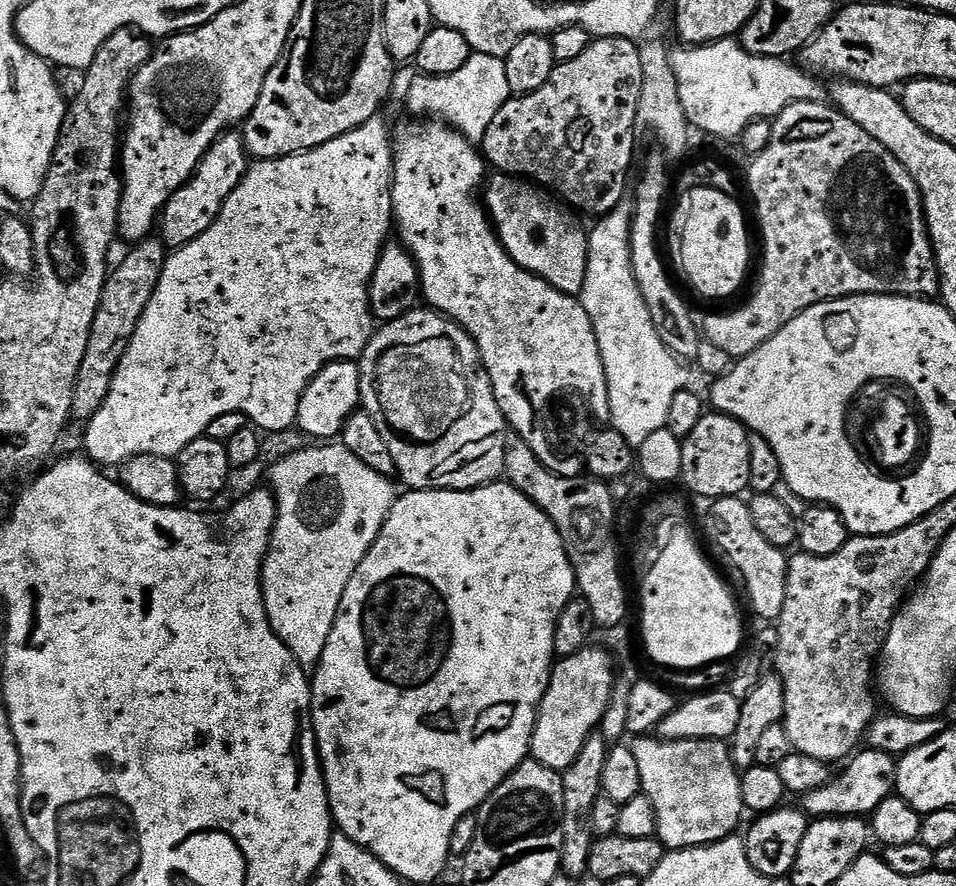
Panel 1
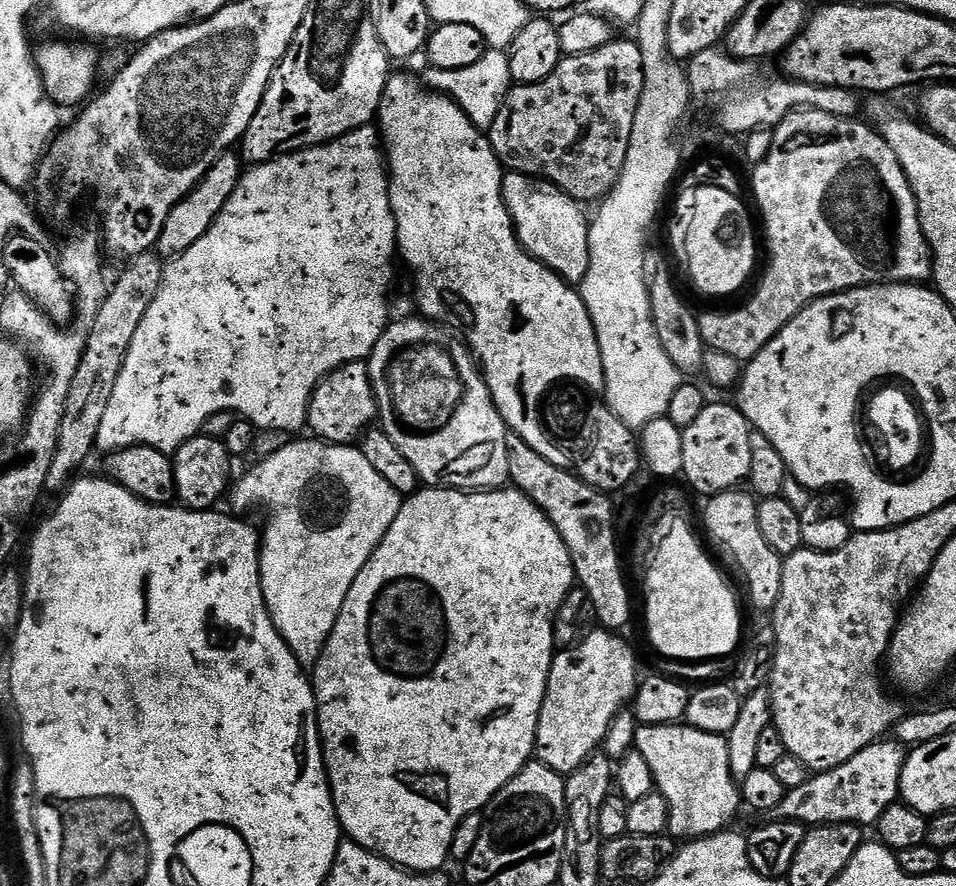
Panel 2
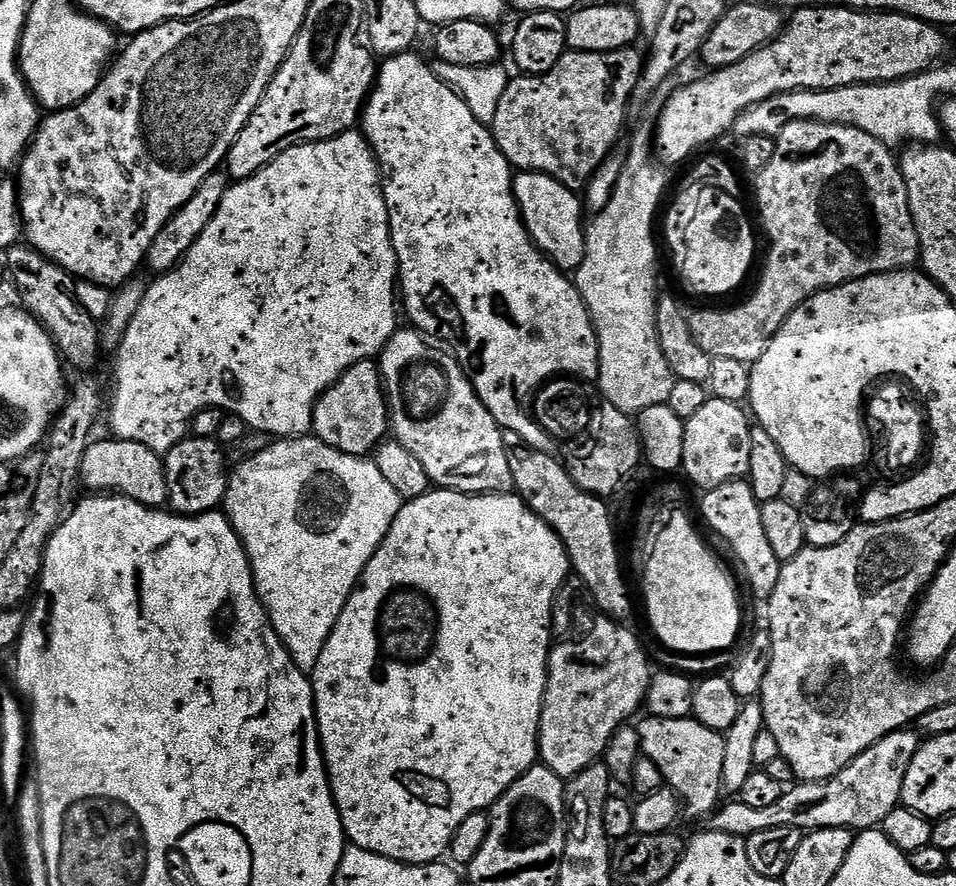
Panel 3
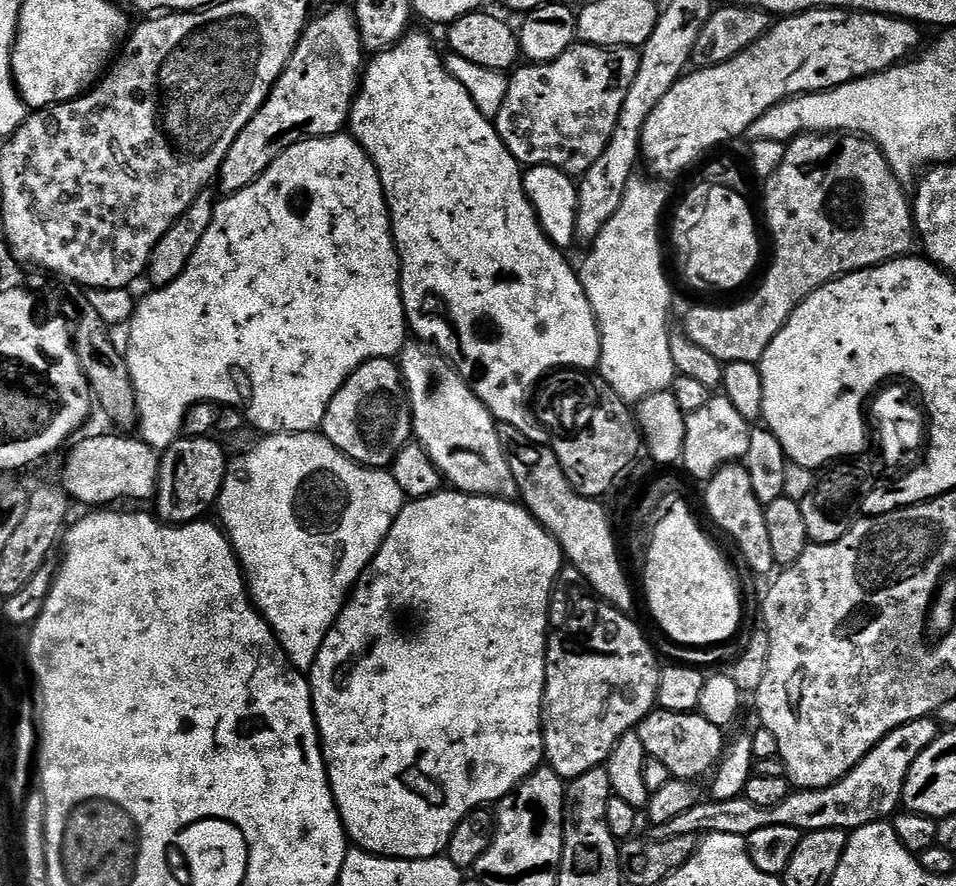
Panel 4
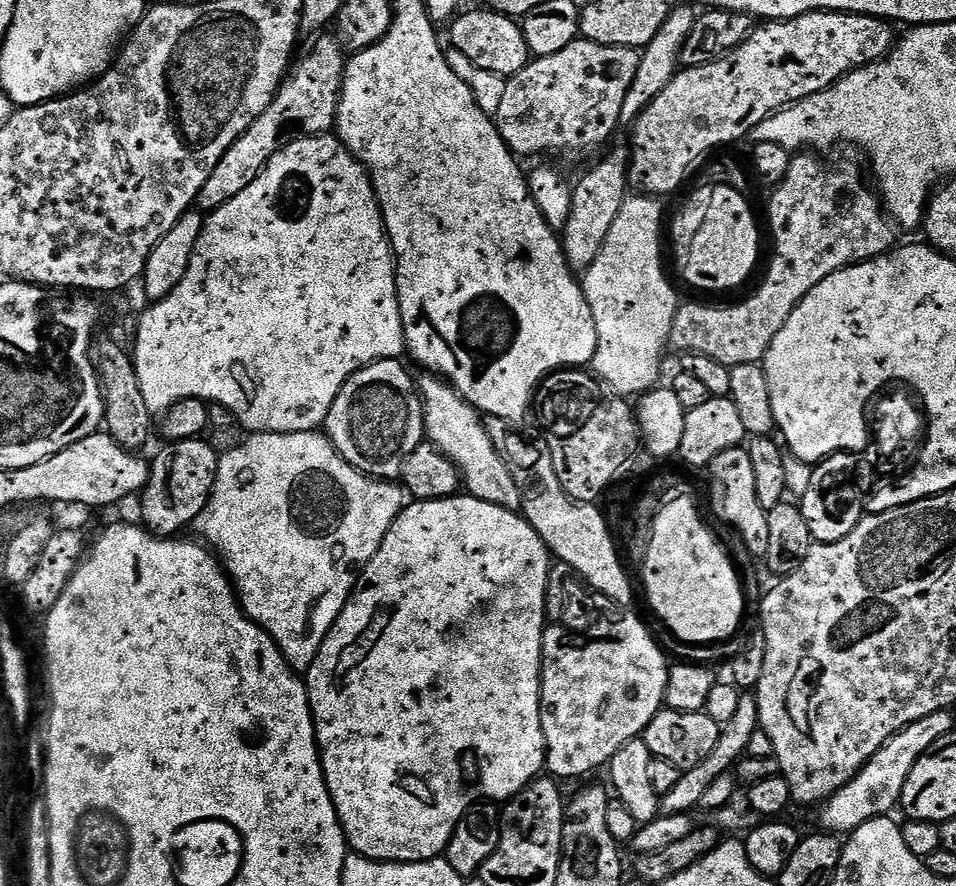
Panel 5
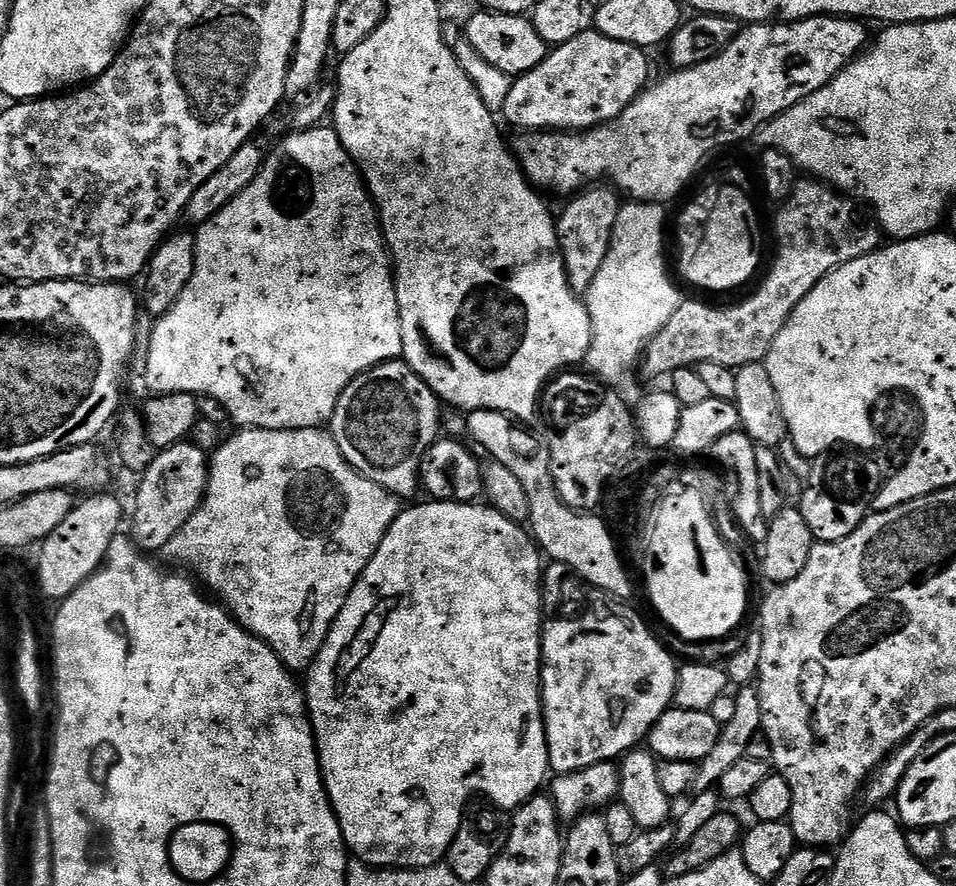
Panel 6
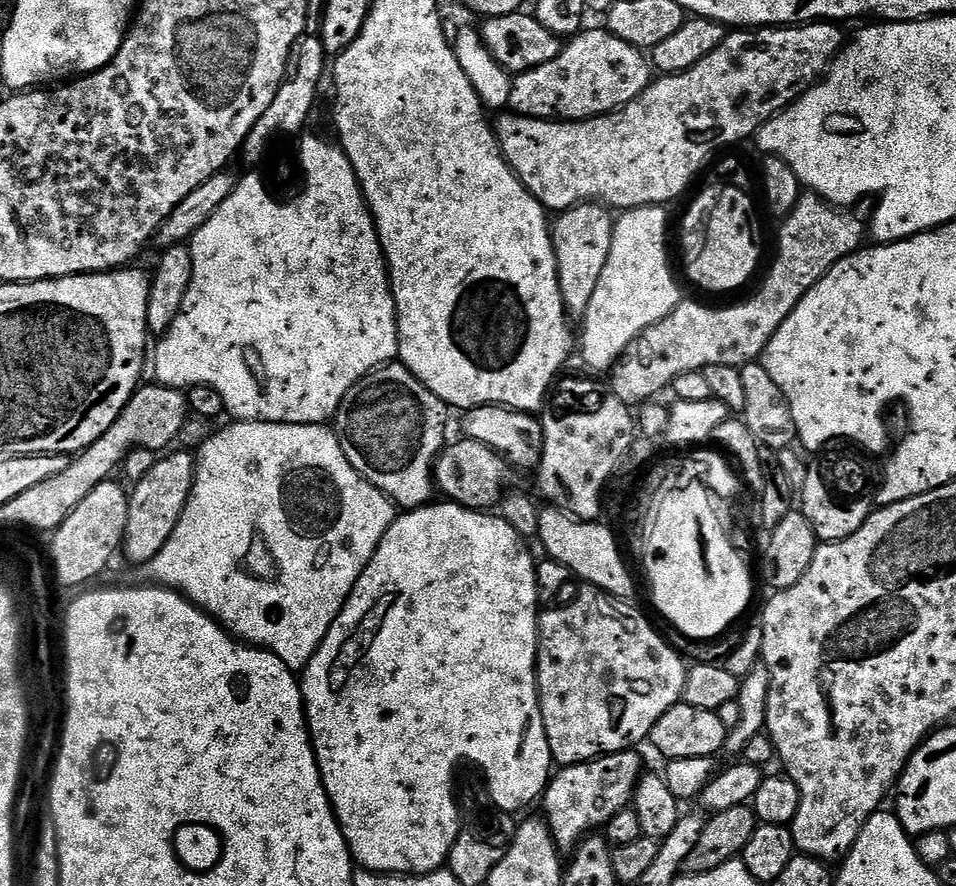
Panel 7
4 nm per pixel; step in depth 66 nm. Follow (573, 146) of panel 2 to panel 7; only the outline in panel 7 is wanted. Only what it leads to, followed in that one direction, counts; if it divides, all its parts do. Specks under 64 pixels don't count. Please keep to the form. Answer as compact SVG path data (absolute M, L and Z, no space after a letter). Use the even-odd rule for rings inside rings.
M600 28L593 32L581 31L561 47L558 58L519 73L512 82L508 108L518 116L532 116L535 120L589 120L595 116L605 116L617 108L625 108L634 98L638 98L638 94L647 90L654 76L649 57L630 42Z

